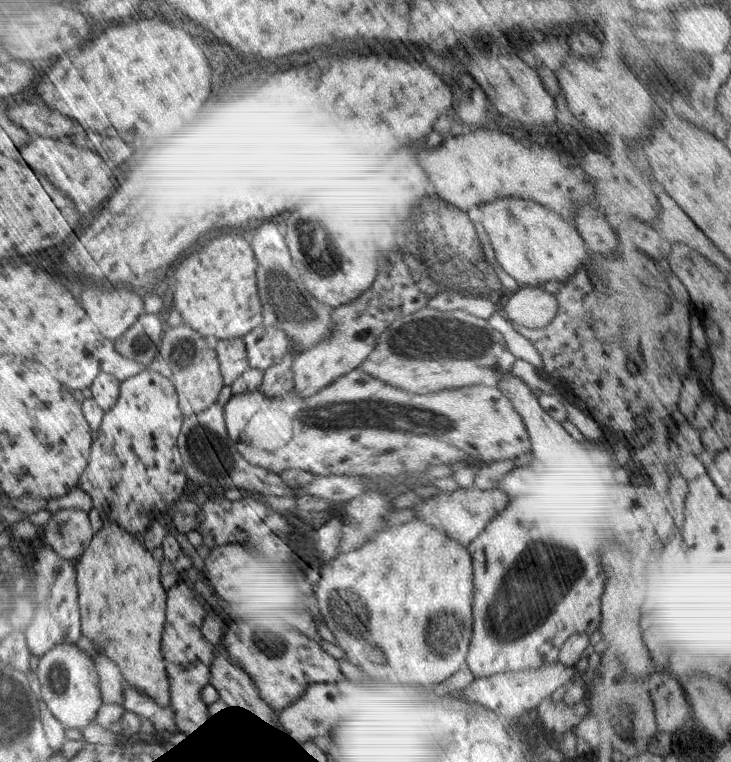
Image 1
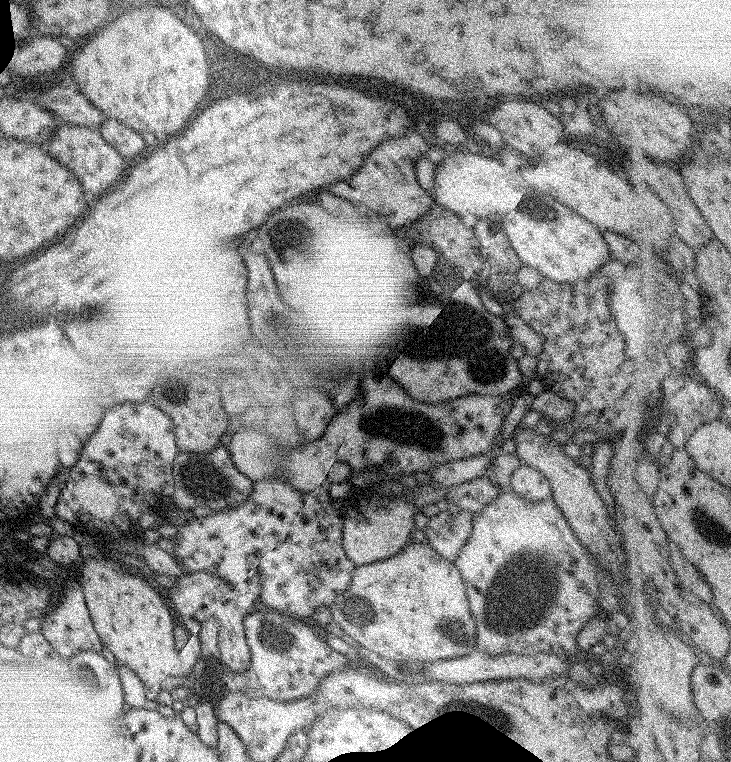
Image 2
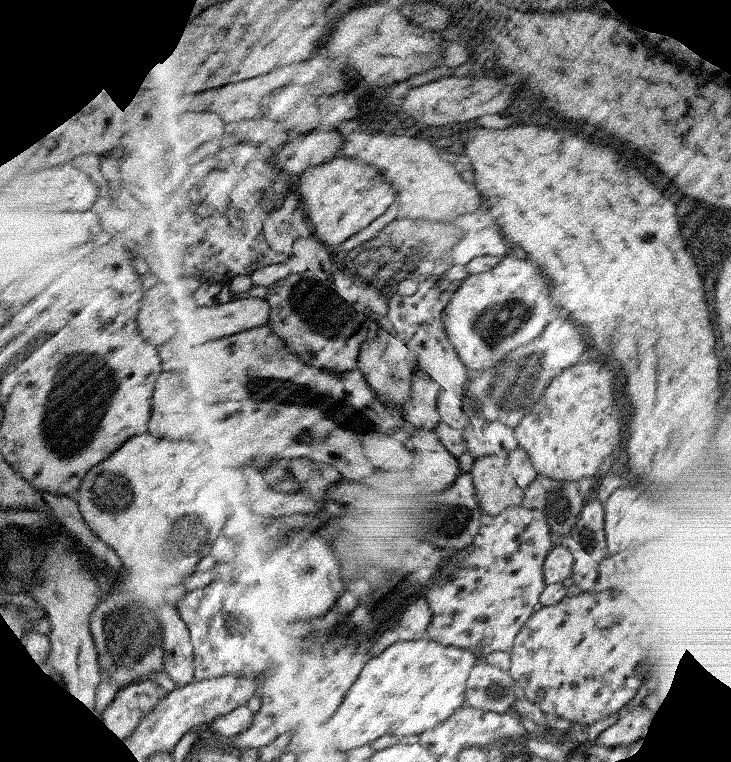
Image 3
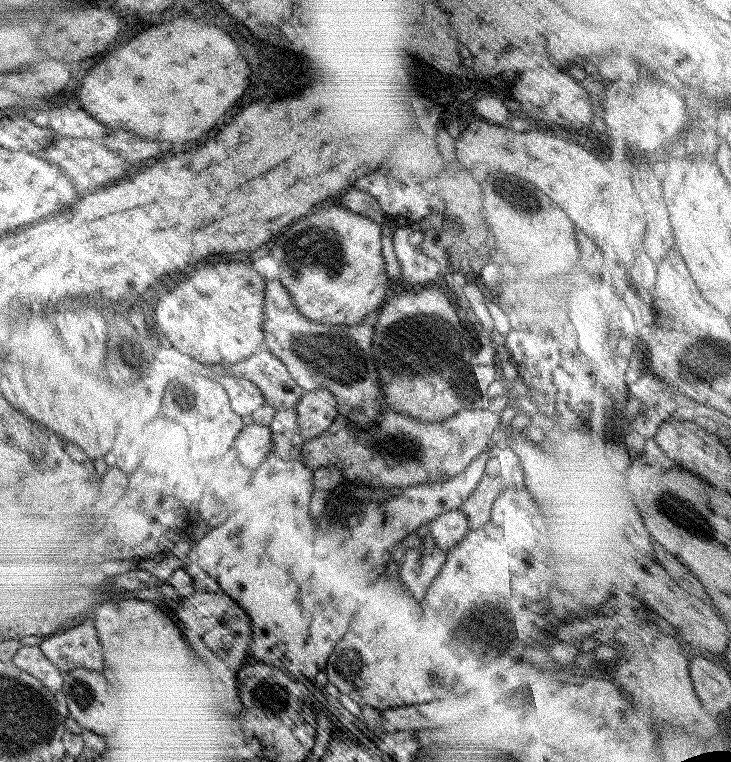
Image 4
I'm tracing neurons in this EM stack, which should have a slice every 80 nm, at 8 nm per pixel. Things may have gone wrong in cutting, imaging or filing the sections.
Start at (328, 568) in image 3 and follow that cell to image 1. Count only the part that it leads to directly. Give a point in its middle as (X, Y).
(234, 573)

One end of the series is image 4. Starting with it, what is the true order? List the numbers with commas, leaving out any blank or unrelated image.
4, 2, 1, 3

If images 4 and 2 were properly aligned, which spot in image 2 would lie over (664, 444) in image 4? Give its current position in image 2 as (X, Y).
(698, 457)

